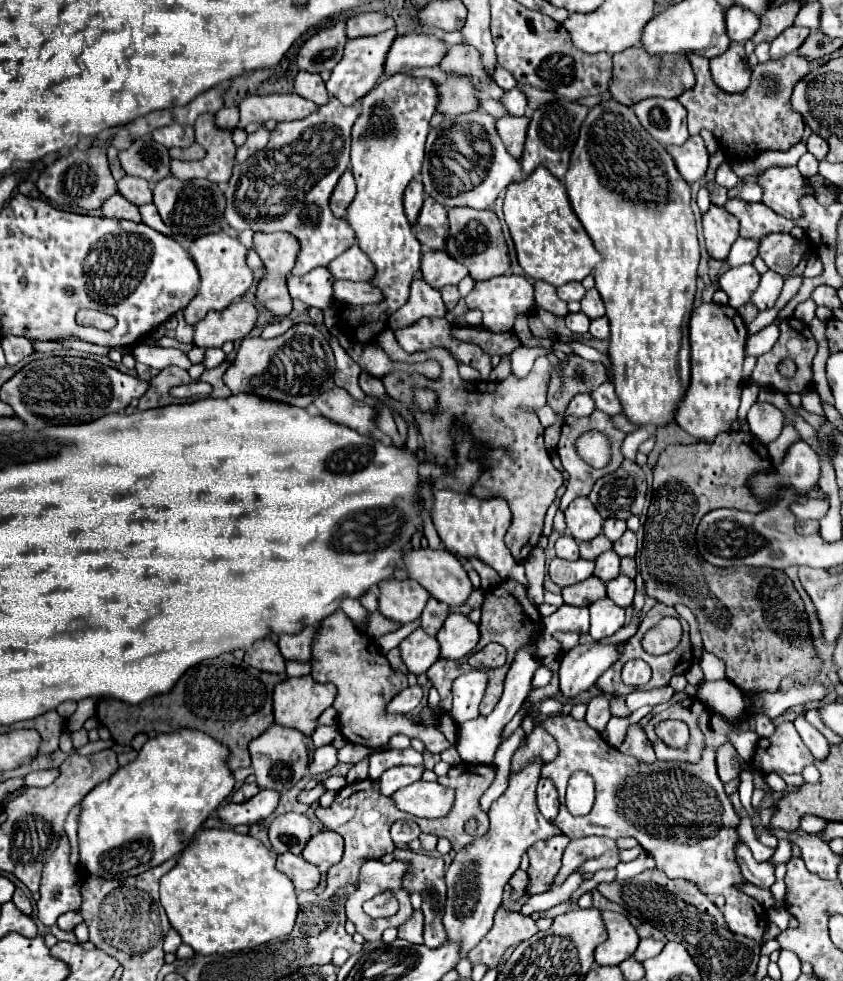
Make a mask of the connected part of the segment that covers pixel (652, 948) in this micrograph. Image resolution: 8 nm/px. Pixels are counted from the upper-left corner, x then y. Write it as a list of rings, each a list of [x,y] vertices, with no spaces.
[[[645,938],[645,940],[641,940],[641,942],[639,942],[639,948],[635,950],[633,958],[635,958],[635,960],[639,960],[639,962],[645,962],[647,958],[657,956],[661,950],[663,950],[663,942],[653,940],[653,938]]]

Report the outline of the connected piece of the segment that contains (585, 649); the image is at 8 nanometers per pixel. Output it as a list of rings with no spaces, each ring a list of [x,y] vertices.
[[[579,644],[563,656],[559,668],[561,694],[573,698],[591,688],[595,680],[619,660],[619,644]]]

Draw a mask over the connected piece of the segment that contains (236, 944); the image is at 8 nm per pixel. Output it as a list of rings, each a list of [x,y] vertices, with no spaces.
[[[227,828],[201,830],[197,842],[183,850],[177,866],[161,878],[161,906],[165,908],[171,926],[181,934],[183,942],[199,954],[223,954],[245,948],[255,948],[275,938],[283,938],[293,930],[297,918],[297,900],[293,882],[275,868],[275,854],[257,838],[237,834]]]

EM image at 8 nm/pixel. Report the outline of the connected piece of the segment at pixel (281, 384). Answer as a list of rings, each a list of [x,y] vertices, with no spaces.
[[[295,324],[283,336],[273,340],[245,338],[237,350],[237,358],[225,372],[223,382],[233,394],[255,394],[267,400],[307,408],[319,394],[331,390],[335,374],[335,358],[327,334],[315,324]]]

